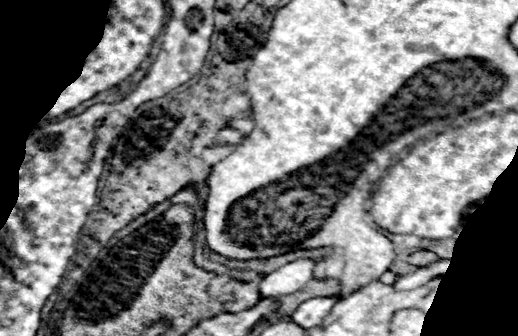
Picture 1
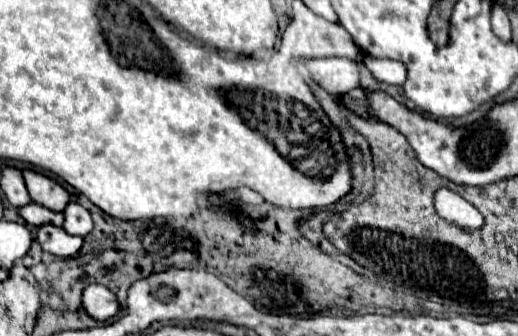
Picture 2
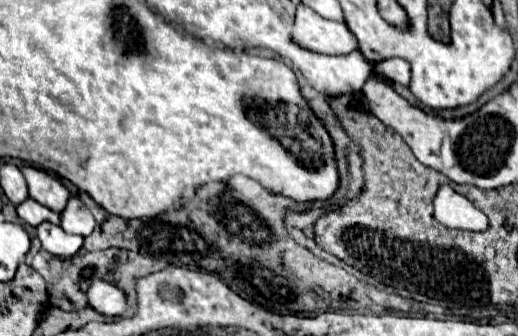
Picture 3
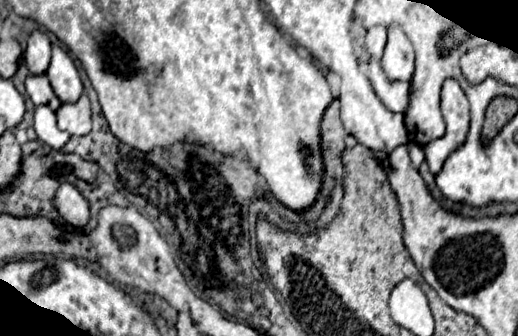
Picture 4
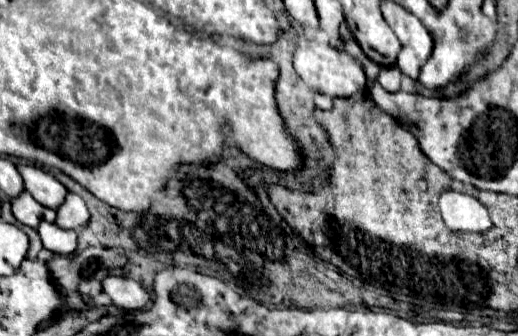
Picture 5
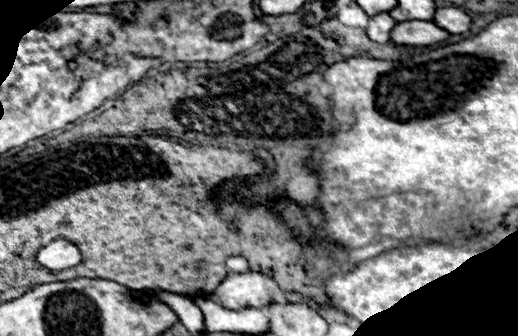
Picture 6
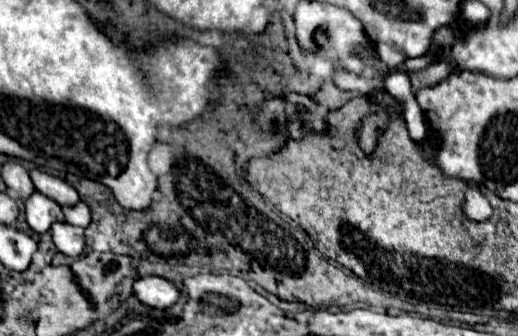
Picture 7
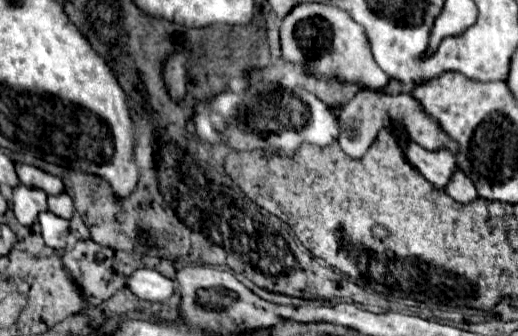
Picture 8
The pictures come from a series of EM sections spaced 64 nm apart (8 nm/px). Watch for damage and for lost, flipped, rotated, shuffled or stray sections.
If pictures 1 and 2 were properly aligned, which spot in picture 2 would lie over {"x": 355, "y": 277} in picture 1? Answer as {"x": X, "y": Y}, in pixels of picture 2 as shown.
{"x": 333, "y": 45}

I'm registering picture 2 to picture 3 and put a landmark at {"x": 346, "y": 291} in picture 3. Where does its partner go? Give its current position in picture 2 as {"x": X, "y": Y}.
{"x": 346, "y": 291}

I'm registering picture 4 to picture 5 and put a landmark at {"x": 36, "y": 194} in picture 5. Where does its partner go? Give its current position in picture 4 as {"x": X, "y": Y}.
{"x": 53, "y": 78}

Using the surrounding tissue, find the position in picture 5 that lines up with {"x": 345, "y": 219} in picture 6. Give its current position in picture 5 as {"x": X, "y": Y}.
{"x": 208, "y": 74}

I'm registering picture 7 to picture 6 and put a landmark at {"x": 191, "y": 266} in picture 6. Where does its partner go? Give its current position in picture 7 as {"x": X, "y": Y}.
{"x": 373, "y": 127}

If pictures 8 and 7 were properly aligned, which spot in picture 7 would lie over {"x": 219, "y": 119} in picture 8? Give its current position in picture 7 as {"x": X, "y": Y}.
{"x": 231, "y": 123}

